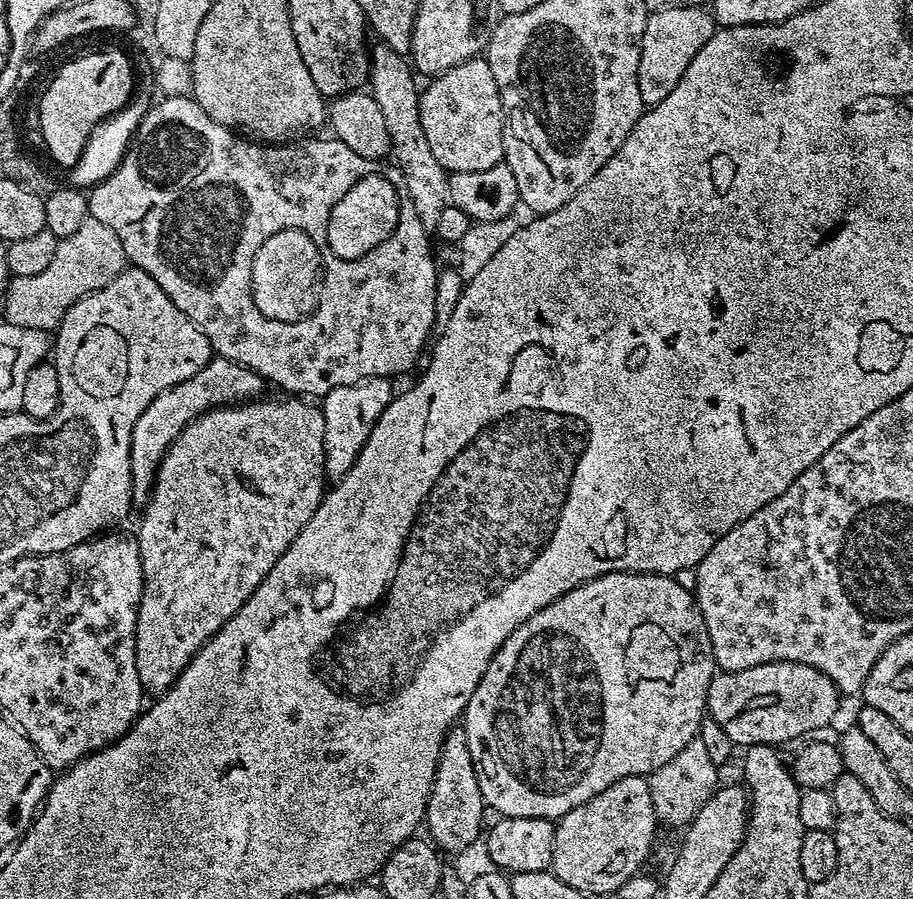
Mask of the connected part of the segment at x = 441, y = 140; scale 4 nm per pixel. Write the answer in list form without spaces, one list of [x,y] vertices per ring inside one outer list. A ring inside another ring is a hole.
[[[473,58],[446,70],[440,76],[431,77],[419,93],[422,132],[430,144],[430,152],[448,174],[466,170],[490,170],[504,158],[504,107],[490,74],[487,59]]]

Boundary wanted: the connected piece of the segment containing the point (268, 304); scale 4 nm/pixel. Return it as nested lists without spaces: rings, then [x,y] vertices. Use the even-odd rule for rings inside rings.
[[[284,232],[276,238],[272,238],[258,254],[256,265],[254,265],[254,283],[246,282],[246,298],[248,298],[248,306],[252,310],[252,314],[256,312],[262,318],[260,326],[262,330],[268,330],[268,338],[270,336],[282,336],[290,330],[296,330],[298,324],[276,324],[276,318],[296,318],[298,314],[302,314],[304,310],[310,308],[310,302],[304,302],[308,298],[308,290],[310,290],[310,282],[312,282],[312,272],[314,272],[314,250],[312,244],[294,232]]]

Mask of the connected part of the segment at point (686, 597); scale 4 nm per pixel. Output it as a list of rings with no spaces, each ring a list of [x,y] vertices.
[[[611,572],[593,580],[587,580],[585,584],[579,584],[574,590],[570,590],[558,597],[554,602],[550,602],[550,606],[538,610],[529,620],[517,626],[510,634],[510,638],[506,638],[506,642],[502,642],[502,646],[492,655],[491,662],[486,666],[486,670],[474,690],[474,694],[470,694],[470,702],[464,708],[462,717],[462,727],[466,734],[466,746],[470,750],[470,758],[474,762],[474,774],[478,774],[478,786],[482,790],[482,798],[491,811],[493,808],[494,811],[500,812],[496,814],[501,817],[542,818],[543,820],[555,822],[561,816],[565,816],[570,810],[574,810],[574,806],[582,806],[582,802],[590,802],[590,798],[594,798],[594,794],[602,794],[602,790],[606,790],[606,786],[614,786],[614,782],[618,782],[622,778],[630,778],[631,776],[647,778],[651,776],[654,770],[666,766],[666,762],[670,762],[670,758],[674,758],[674,754],[678,754],[678,750],[682,750],[682,746],[686,746],[690,741],[697,739],[700,723],[706,718],[708,687],[718,669],[716,667],[716,659],[712,653],[712,647],[710,646],[710,634],[706,630],[706,622],[702,618],[699,608],[694,603],[693,593],[689,589],[687,592],[678,581],[679,579],[671,576],[655,576],[649,572]]]

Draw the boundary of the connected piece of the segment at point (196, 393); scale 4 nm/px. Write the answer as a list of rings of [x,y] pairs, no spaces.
[[[216,356],[202,366],[202,370],[194,374],[194,378],[186,378],[186,382],[178,382],[178,386],[170,386],[170,390],[158,394],[158,398],[154,398],[154,402],[150,402],[146,410],[142,410],[138,422],[134,422],[132,436],[128,439],[131,491],[141,498],[149,495],[164,453],[168,451],[174,438],[178,438],[185,424],[198,419],[209,408],[223,408],[236,406],[241,402],[251,402],[263,393],[260,392],[263,388],[266,388],[266,381],[257,372],[236,364],[233,360]]]

